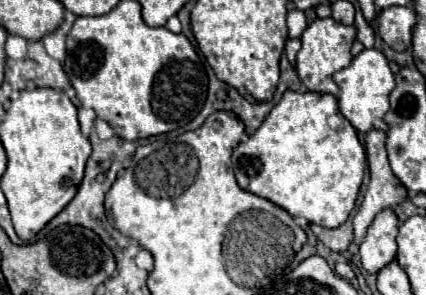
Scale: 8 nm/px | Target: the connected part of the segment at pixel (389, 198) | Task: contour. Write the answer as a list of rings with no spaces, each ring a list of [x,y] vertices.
[[[371,130],[365,136],[365,152],[369,162],[371,182],[361,208],[353,218],[355,240],[361,240],[365,236],[365,230],[369,228],[379,210],[383,210],[385,206],[397,206],[407,198],[407,188],[403,188],[403,184],[399,184],[397,176],[391,172],[385,140],[387,134],[383,130]]]

